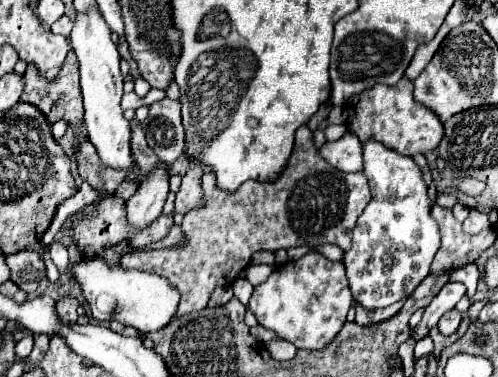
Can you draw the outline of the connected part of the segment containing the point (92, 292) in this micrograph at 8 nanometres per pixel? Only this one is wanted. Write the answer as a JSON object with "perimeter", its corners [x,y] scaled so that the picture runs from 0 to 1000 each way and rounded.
{"perimeter":[[[205,684],[157,695],[145,711],[145,732],[161,748],[181,833],[193,849],[233,844],[285,881],[329,870],[341,854],[345,833],[353,828],[353,806],[361,796],[361,780],[353,775],[353,764],[345,764],[337,743],[329,743],[325,732],[253,716],[245,706],[217,711],[217,700],[209,700]]]}

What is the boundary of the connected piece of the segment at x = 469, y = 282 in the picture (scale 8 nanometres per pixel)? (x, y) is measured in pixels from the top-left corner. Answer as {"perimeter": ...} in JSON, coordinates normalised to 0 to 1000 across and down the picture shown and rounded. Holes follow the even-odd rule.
{"perimeter":[[[946,698],[930,708],[912,714],[904,729],[904,745],[928,748],[930,753],[936,756],[938,772],[952,772],[952,775],[938,775],[938,788],[942,793],[954,780],[960,745],[966,732],[962,714],[954,703],[956,703],[954,698]],[[942,777],[952,777],[952,780],[942,780]]]}

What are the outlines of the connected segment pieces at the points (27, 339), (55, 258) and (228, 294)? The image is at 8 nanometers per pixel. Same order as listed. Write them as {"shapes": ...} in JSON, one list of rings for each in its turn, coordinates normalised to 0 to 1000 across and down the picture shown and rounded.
{"shapes":[[[[54,889],[46,894],[34,912],[32,912],[32,942],[36,950],[52,952],[56,950],[58,939],[64,931],[68,918],[68,897],[64,889]]],[[[104,647],[100,653],[100,684],[104,684],[104,695],[116,706],[116,716],[129,727],[129,721],[137,721],[137,711],[141,711],[141,690],[137,690],[137,663],[133,663],[133,653],[124,653],[124,647]]],[[[436,761],[418,801],[418,817],[438,817],[454,806],[470,785],[466,761]]]]}

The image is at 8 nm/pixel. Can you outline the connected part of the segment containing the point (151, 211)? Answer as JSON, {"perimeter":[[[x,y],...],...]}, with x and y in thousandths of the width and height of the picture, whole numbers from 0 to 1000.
{"perimeter":[[[309,456],[289,472],[289,488],[253,536],[253,584],[265,605],[301,599],[321,568],[337,520],[337,456]]]}

